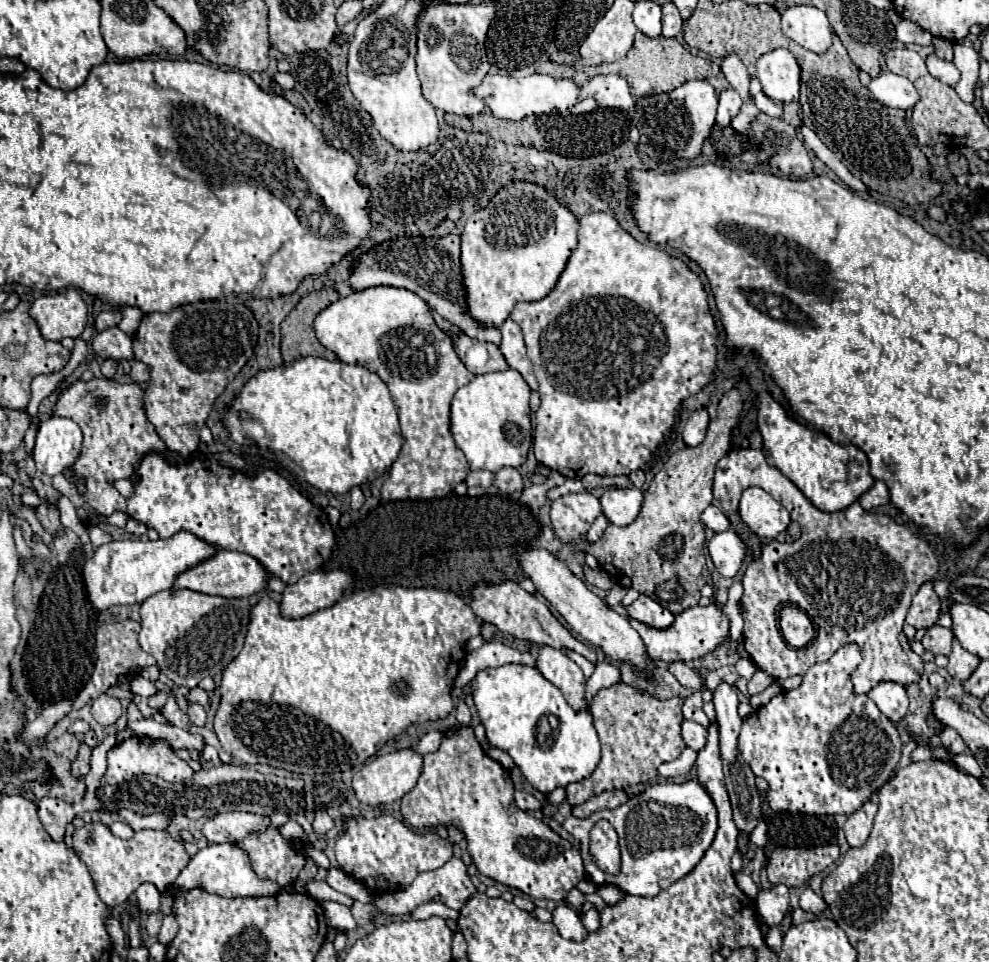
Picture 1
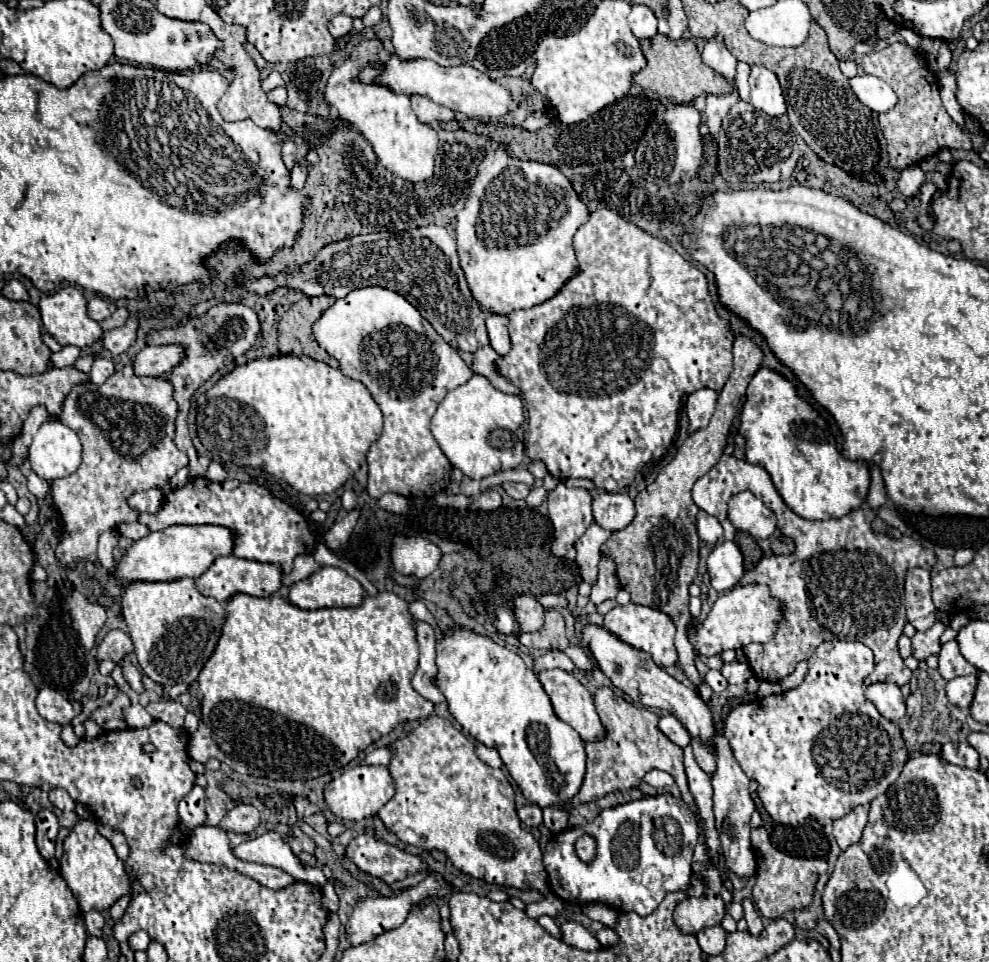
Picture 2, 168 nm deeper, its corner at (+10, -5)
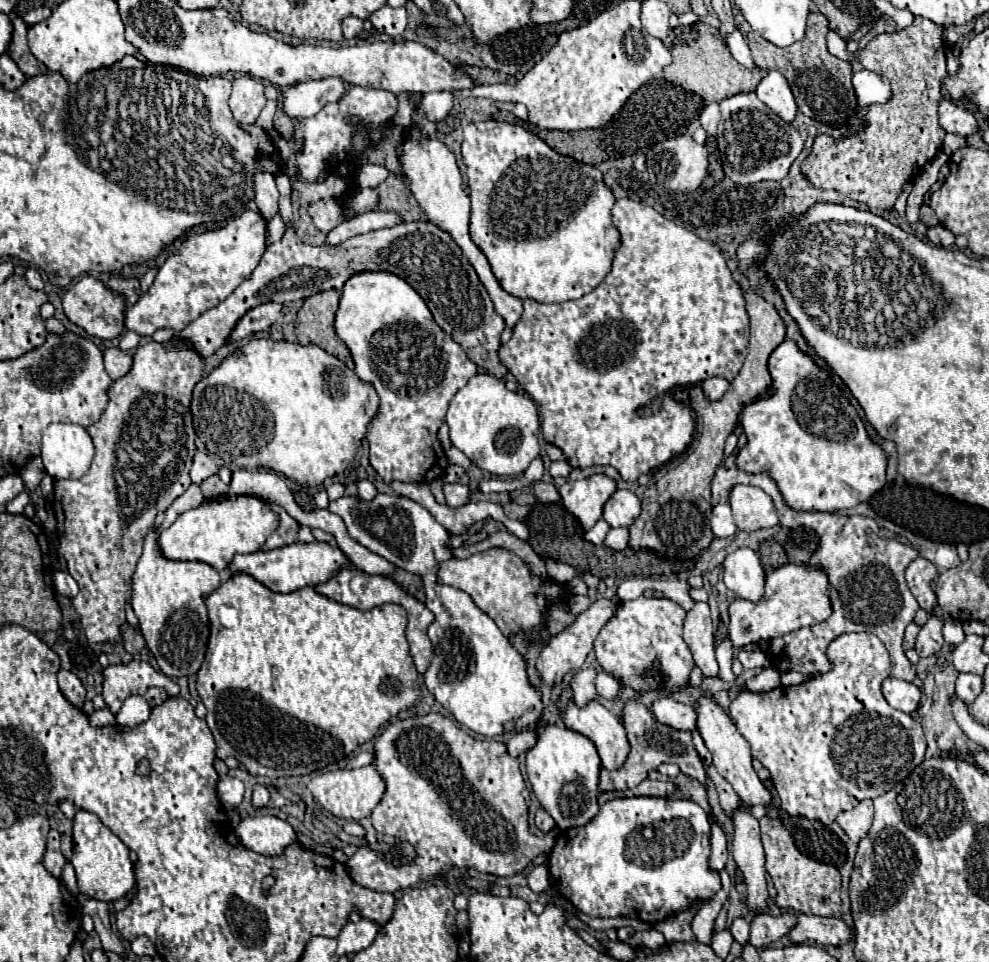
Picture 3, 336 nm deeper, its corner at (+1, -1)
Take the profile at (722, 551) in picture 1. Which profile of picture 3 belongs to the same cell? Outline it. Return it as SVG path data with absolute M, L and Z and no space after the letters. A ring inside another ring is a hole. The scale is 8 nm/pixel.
M743 547L731 553L723 563L723 575L725 585L741 599L759 601L763 597L765 571L753 549Z

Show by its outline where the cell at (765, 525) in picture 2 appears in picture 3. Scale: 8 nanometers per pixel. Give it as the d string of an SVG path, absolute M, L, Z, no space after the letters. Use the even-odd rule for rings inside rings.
M735 485L729 493L729 505L739 531L757 531L779 525L773 499L759 487Z

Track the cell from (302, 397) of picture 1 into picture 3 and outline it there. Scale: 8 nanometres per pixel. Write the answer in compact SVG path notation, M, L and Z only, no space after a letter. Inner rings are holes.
M251 339L247 345L243 345L235 353L227 355L207 377L203 377L195 385L191 413L193 413L193 425L195 425L197 437L207 447L207 451L217 455L219 459L223 459L223 461L229 459L235 465L245 467L245 469L247 467L265 467L265 469L271 469L275 473L285 475L287 479L299 483L301 487L315 487L315 485L321 485L327 477L343 473L351 465L351 461L357 453L357 447L361 445L361 439L367 435L367 425L369 425L371 417L377 413L377 405L379 405L379 397L377 397L377 391L373 389L373 385L361 381L347 365L343 365L335 355L329 355L321 347L289 343L289 341L273 341L273 339Z

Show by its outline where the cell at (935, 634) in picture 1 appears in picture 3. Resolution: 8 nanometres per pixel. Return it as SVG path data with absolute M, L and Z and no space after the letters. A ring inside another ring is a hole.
M931 615L915 639L915 651L919 653L919 657L929 657L941 651L943 647L941 629L943 629L943 623L935 615Z

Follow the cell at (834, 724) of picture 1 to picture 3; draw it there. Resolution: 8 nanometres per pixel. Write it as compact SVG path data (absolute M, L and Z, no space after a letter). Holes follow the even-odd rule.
M847 633L829 645L827 655L833 663L829 673L769 693L741 691L729 707L729 715L749 743L753 759L759 759L771 771L781 807L791 817L817 819L823 825L831 825L841 811L853 809L859 801L875 799L893 789L925 759L927 747L923 727L911 715L893 709L881 693L881 683L891 675L891 659L883 641L873 633Z

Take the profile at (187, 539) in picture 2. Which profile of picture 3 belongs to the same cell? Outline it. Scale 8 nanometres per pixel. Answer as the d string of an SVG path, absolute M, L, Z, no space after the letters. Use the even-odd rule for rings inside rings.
M223 495L221 501L205 501L203 505L185 511L179 519L159 535L159 547L165 557L175 561L203 561L219 573L229 569L237 553L255 553L265 543L265 537L277 529L277 513L269 509L269 501L255 495Z

